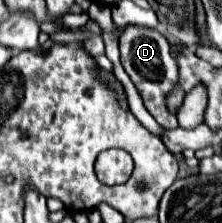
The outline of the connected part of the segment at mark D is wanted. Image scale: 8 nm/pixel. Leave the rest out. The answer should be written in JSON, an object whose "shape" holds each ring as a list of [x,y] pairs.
{"shape":[[[126,26],[120,36],[120,60],[126,74],[132,78],[134,86],[138,88],[144,106],[156,118],[162,128],[176,128],[178,120],[168,108],[168,94],[178,86],[178,66],[170,54],[170,46],[164,34],[154,28],[140,28],[140,26]]]}

